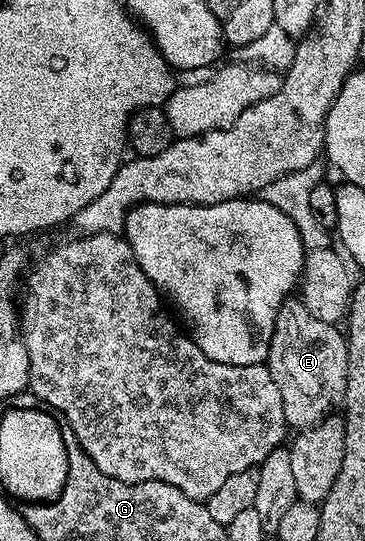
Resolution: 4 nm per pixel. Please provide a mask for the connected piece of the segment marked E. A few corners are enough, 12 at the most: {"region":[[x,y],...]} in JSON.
{"region":[[297,296],[274,320],[268,368],[291,430],[346,392],[343,330]]}

